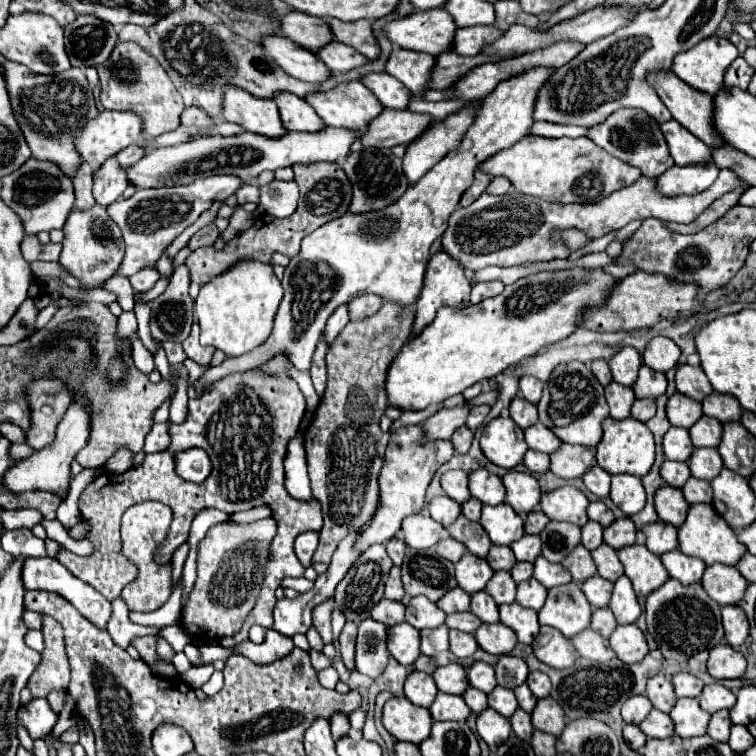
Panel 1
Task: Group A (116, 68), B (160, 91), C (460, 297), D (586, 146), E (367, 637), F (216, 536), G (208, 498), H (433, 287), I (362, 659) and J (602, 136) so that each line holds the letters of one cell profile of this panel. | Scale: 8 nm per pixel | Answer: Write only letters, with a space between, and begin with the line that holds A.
A B
C H
D
E I
F
G
J

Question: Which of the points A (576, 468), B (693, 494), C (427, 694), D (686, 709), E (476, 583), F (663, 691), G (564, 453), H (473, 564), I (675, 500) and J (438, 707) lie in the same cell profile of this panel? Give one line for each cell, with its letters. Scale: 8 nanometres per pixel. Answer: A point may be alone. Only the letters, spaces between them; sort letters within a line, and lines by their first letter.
A G
B
C
D
E H
F
I
J

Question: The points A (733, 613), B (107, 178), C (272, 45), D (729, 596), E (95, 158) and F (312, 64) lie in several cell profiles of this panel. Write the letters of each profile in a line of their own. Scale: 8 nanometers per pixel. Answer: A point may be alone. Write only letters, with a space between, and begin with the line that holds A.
A
B
C F
D
E

